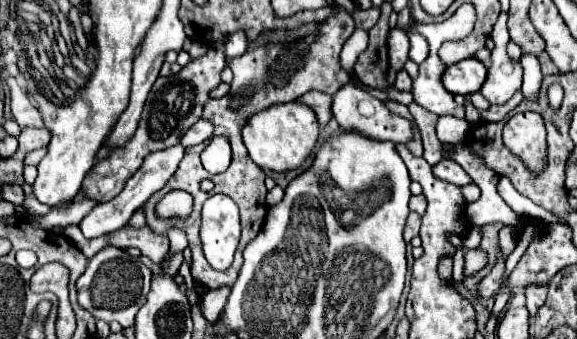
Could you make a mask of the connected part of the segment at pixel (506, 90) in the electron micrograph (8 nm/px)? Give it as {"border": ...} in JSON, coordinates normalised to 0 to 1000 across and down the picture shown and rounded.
{"border":[[[873,124],[856,136],[849,177],[853,189],[846,201],[846,230],[832,271],[846,289],[849,307],[873,307],[905,254],[905,189],[880,165]]]}

